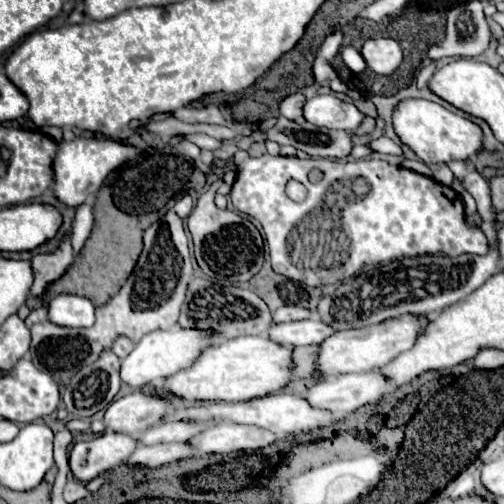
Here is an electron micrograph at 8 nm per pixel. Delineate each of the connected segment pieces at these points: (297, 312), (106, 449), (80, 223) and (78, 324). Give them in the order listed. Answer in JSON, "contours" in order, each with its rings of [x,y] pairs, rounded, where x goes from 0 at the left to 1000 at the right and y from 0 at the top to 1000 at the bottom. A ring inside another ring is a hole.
{"contours":[[[[560,607],[548,619],[540,619],[540,627],[544,627],[544,643],[556,643],[556,639],[583,639],[583,635],[615,631],[615,619],[587,607]]],[[[206,857],[183,877],[155,877],[139,897],[139,929],[155,956],[175,960],[190,944],[214,937],[230,921],[258,909],[274,873],[242,857]]],[[[163,405],[155,417],[151,417],[151,444],[147,444],[147,468],[143,468],[143,492],[147,492],[147,504],[163,504],[163,492],[183,460],[183,448],[187,448],[187,429],[183,429],[183,417],[175,405]]],[[[121,583],[95,601],[99,639],[135,651],[175,651],[190,639],[190,611],[175,591]]]]}

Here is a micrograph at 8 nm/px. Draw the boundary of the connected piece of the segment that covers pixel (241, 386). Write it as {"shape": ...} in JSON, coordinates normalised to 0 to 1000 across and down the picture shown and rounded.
{"shape":[[[476,667],[437,687],[417,687],[373,734],[329,754],[321,778],[369,794],[448,794],[480,798],[520,790],[567,770],[583,754],[579,687],[552,683],[532,667]]]}

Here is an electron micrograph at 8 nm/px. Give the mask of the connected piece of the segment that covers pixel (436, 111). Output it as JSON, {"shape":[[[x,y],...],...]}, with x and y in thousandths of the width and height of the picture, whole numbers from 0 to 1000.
{"shape":[[[802,198],[782,218],[782,258],[794,278],[813,290],[825,310],[845,325],[877,325],[893,317],[937,317],[948,302],[960,298],[960,266],[948,246],[937,238],[897,226],[873,206],[849,198]]]}

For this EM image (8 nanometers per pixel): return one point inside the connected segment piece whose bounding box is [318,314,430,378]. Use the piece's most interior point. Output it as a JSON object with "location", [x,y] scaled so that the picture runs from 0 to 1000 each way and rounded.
{"location":[712,692]}

